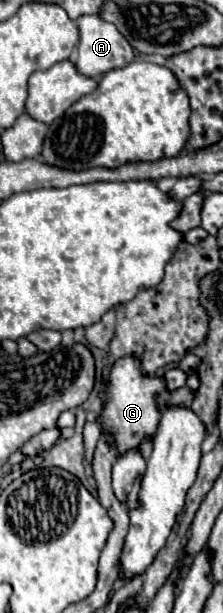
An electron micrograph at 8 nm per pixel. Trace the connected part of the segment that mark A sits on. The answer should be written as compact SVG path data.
M80 16L76 20L80 28L76 70L88 78L100 78L104 72L124 68L134 60L134 50L120 36L118 28L98 16Z

